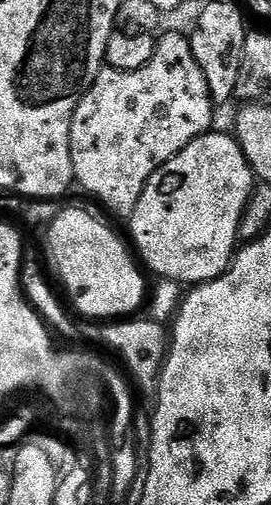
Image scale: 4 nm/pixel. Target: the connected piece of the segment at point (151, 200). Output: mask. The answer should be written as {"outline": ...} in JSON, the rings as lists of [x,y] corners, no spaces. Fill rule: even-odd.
{"outline":[[[210,130],[195,138],[186,148],[179,150],[171,162],[151,174],[139,198],[139,206],[135,206],[128,221],[133,231],[133,240],[137,243],[136,255],[143,264],[145,259],[144,267],[158,272],[158,277],[175,280],[182,286],[206,284],[208,280],[219,278],[228,270],[239,247],[241,219],[253,196],[255,177],[236,135],[229,133],[228,136],[225,132],[217,131]]]}

